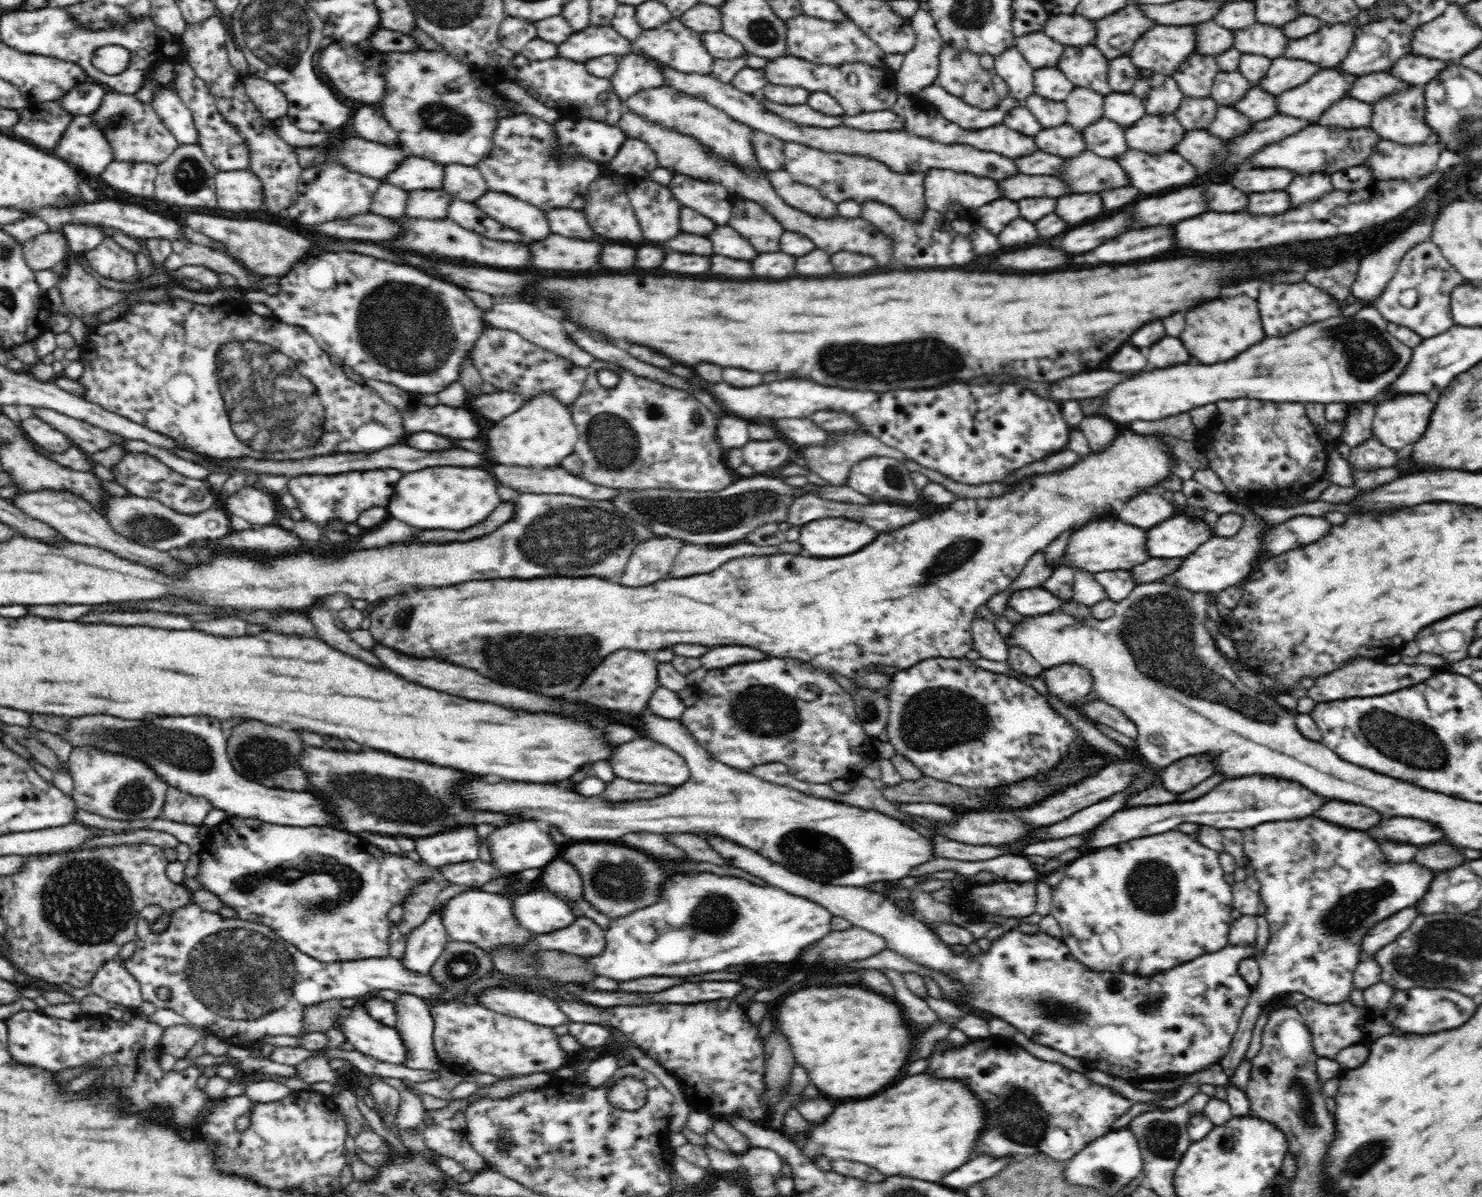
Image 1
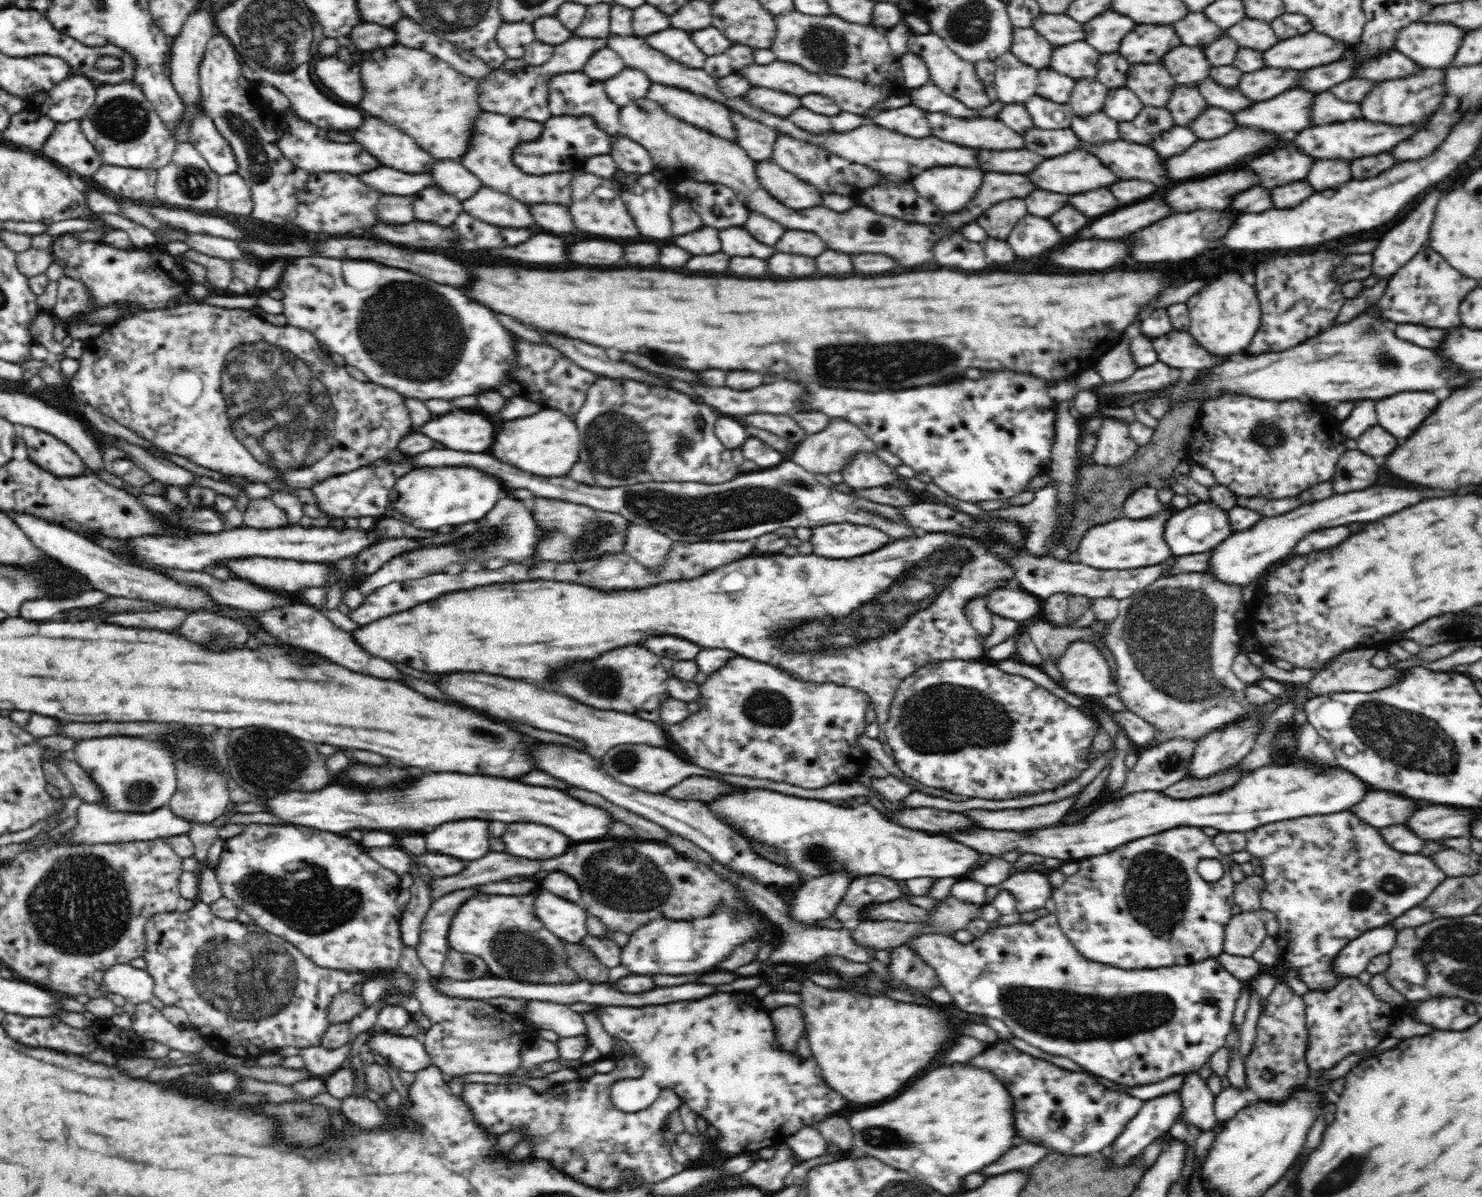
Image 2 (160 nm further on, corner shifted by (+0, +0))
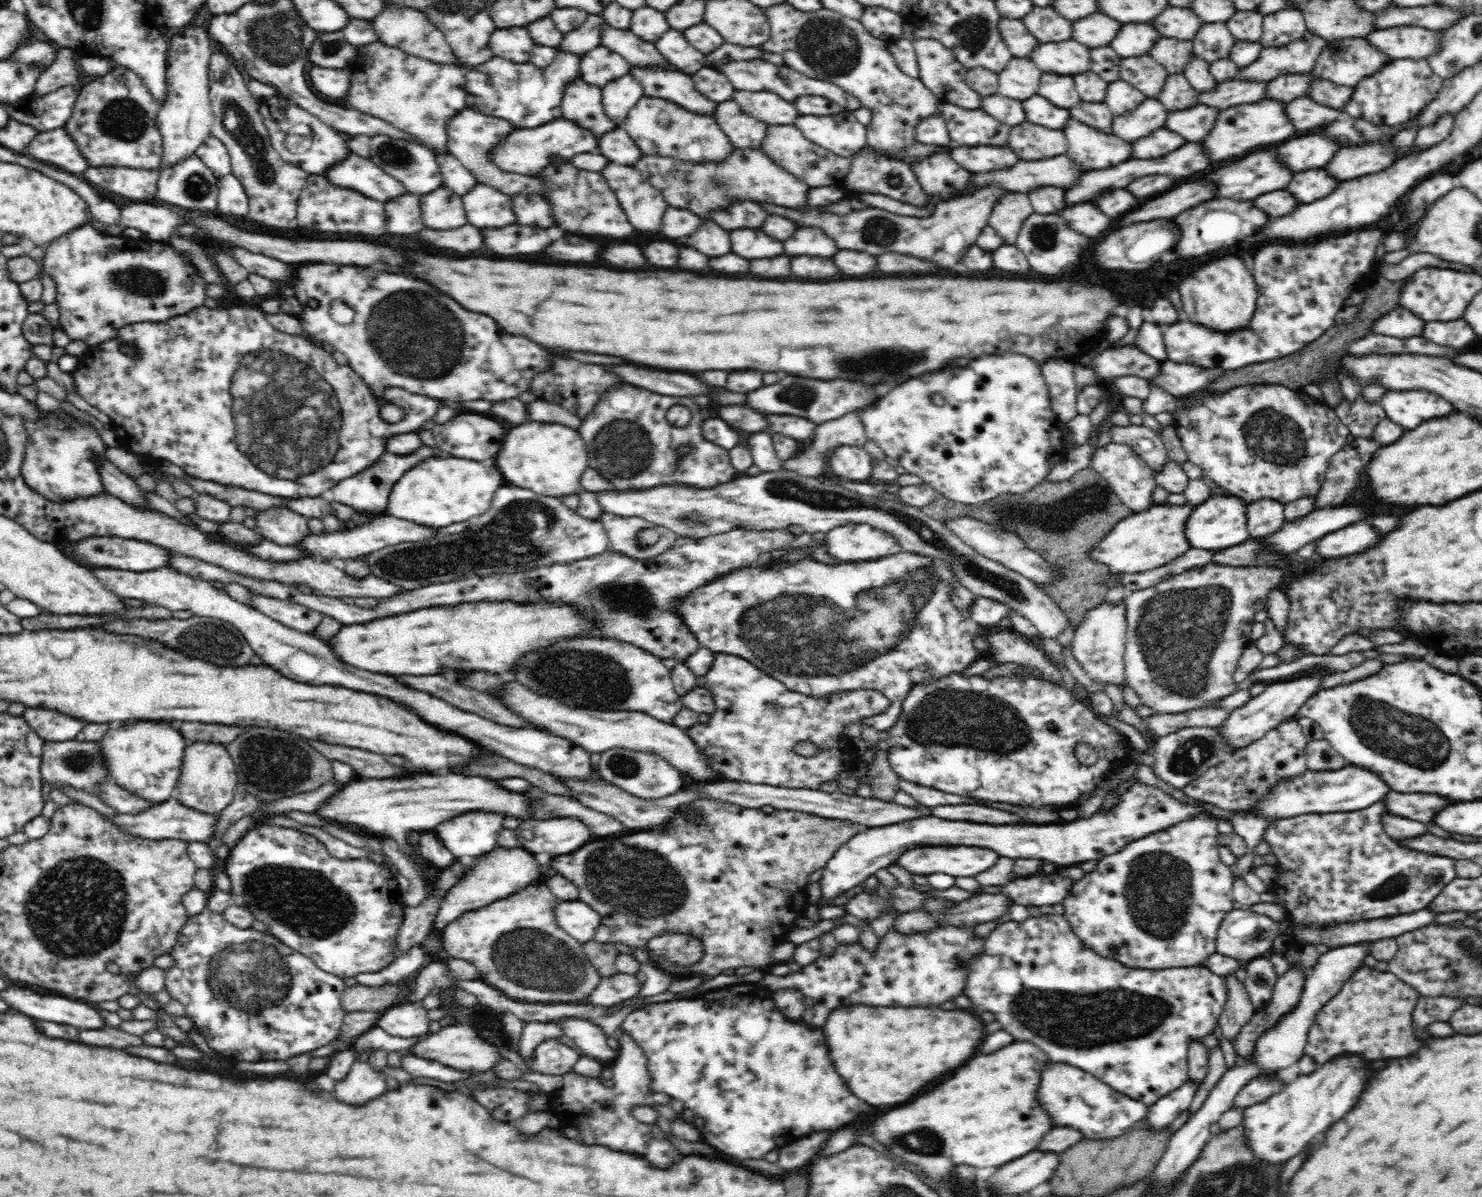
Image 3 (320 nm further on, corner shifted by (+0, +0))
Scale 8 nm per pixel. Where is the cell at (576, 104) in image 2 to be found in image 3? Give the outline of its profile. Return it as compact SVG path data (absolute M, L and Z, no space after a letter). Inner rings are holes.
M581 80L568 84L561 102L562 118L570 118L578 126L594 132L597 136L617 128L616 123L606 115L602 106L602 89L589 86Z

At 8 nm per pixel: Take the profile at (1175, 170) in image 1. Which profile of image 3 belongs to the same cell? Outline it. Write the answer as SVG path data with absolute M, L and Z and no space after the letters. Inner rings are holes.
M1068 120L1062 130L1070 146L1066 154L1072 162L1078 164L1080 170L1110 168L1132 158L1130 144L1122 138L1116 138L1112 132L1098 132L1096 128L1076 120Z

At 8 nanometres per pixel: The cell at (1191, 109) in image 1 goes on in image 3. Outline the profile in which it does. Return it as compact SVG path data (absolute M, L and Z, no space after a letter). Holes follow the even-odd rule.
M1167 72L1166 83L1156 98L1166 110L1184 110L1196 106L1196 92L1183 73Z

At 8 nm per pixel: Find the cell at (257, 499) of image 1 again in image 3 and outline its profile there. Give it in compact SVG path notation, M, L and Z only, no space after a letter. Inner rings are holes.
M286 507L260 511L255 520L263 538L282 546L296 546L310 534L308 518Z

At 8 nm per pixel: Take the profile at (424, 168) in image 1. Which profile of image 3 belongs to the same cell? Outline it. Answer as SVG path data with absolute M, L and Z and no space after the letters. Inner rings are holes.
M350 152L348 158L327 168L322 174L334 186L358 190L366 198L378 202L388 202L404 194L404 186L400 186L396 178L384 174L384 170L380 170L372 160L362 158L356 152Z

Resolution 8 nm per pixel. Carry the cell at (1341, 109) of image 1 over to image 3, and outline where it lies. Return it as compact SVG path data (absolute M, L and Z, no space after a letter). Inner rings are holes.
M1308 97L1295 98L1292 102L1284 104L1283 109L1287 122L1304 133L1319 129L1316 126L1323 128L1332 121L1338 120L1340 116L1339 109L1334 110L1328 106L1322 106Z

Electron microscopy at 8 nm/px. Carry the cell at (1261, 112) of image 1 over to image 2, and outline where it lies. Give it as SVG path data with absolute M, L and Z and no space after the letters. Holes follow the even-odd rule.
M1210 76L1205 77L1196 88L1209 106L1218 107L1231 113L1240 110L1240 108L1252 106L1253 103L1248 97L1244 97L1238 89L1220 86Z

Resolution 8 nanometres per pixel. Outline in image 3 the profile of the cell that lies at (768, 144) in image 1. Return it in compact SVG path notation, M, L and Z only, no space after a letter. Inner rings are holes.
M734 101L716 104L714 118L735 147L760 148L767 124L756 121L752 116L742 112Z

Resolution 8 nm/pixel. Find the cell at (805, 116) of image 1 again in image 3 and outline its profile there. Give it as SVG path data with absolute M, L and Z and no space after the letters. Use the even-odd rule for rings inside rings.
M848 110L836 116L798 116L794 124L808 140L838 156L852 156L867 144L866 127Z

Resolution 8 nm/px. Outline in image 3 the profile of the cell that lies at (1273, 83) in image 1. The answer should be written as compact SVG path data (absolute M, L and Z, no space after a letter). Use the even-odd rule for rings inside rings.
M1233 79L1218 82L1217 86L1210 90L1198 90L1194 97L1196 105L1210 106L1220 112L1234 105L1261 101L1266 87L1264 82L1240 82Z

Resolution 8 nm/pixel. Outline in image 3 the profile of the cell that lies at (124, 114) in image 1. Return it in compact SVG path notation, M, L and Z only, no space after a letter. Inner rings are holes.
M115 66L108 74L97 76L91 82L82 86L74 106L72 116L63 126L70 139L76 143L82 157L89 166L120 166L136 169L158 169L162 160L162 137L156 128L156 116L160 102L148 91L144 81L124 66Z

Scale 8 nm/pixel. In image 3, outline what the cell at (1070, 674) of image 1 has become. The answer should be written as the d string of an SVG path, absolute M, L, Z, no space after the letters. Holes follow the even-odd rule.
M1125 600L1104 602L1088 610L1083 621L1074 629L1072 656L1086 670L1096 684L1123 684L1125 682L1125 644L1127 641L1127 614Z

